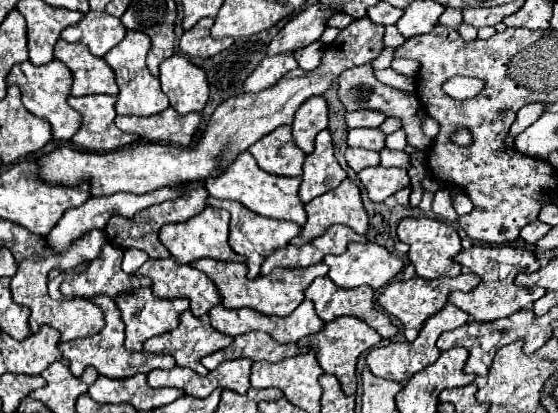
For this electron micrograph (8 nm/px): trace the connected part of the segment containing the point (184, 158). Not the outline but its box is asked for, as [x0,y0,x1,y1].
[36,16,384,196]

